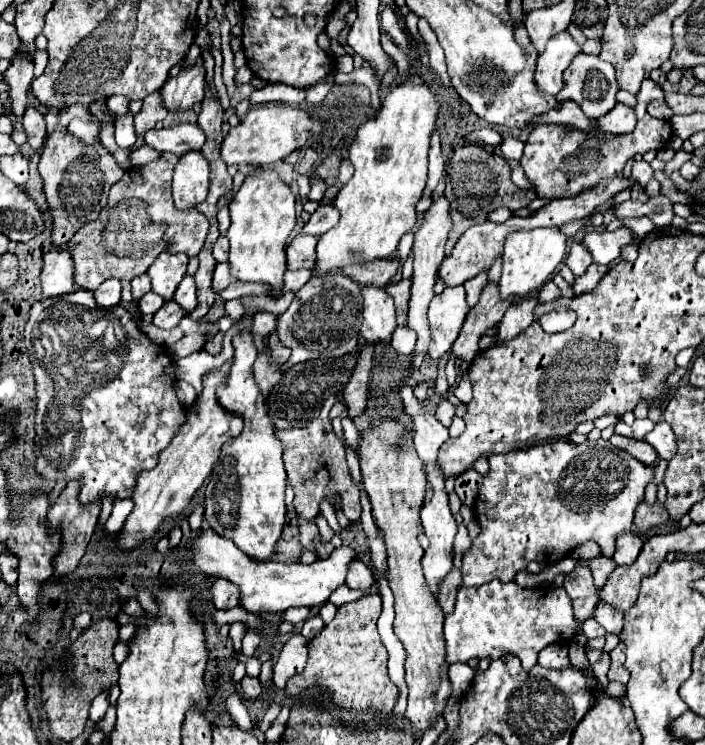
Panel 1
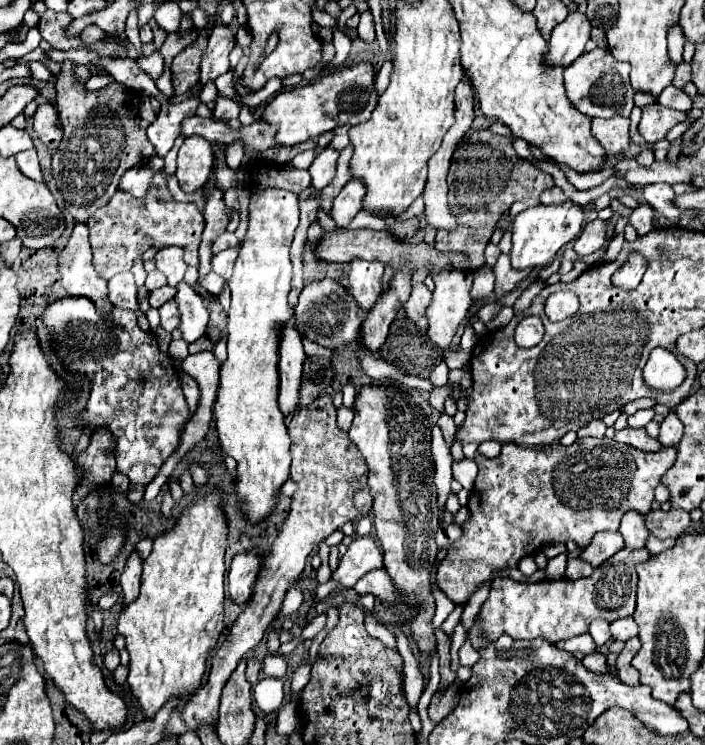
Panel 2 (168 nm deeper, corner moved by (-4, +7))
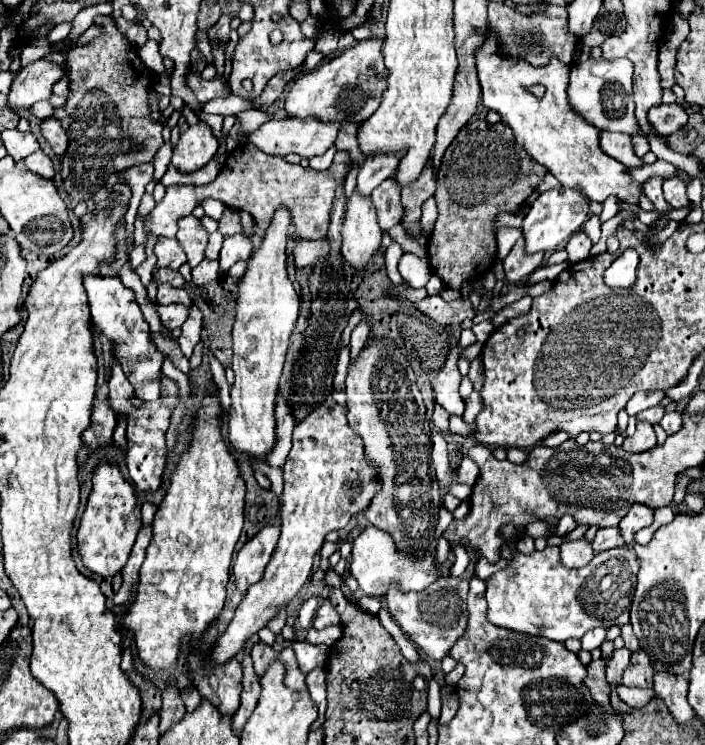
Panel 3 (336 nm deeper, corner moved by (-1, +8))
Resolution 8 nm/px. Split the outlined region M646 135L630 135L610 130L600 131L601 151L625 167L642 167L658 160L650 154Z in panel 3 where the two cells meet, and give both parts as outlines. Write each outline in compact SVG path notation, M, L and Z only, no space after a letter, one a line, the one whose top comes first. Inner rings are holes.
M610 130L600 131L600 147L601 151L610 158L614 158L621 162L625 167L642 167L644 164L652 164L658 160L651 154L638 158L633 150L632 136L622 132L614 132Z
M632 135L632 145L638 158L642 158L645 157L645 155L650 154L650 144L646 135Z

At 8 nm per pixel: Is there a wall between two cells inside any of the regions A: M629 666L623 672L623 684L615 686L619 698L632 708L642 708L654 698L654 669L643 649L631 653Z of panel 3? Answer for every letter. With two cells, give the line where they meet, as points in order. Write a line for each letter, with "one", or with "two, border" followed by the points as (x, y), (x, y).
A: two, border (622, 684), (649, 687), (651, 689)

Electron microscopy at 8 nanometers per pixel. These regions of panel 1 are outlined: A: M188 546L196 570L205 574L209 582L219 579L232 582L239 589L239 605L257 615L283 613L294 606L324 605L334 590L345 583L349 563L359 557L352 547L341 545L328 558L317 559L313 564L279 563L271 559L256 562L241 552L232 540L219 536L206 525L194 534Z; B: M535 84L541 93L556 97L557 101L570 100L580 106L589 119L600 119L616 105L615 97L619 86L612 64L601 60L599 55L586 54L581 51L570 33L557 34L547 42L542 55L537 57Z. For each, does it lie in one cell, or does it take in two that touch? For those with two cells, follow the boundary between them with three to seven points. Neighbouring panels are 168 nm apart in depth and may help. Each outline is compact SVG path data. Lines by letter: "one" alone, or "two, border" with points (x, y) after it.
A: one
B: two, border (580, 51), (563, 70), (564, 87), (556, 96)

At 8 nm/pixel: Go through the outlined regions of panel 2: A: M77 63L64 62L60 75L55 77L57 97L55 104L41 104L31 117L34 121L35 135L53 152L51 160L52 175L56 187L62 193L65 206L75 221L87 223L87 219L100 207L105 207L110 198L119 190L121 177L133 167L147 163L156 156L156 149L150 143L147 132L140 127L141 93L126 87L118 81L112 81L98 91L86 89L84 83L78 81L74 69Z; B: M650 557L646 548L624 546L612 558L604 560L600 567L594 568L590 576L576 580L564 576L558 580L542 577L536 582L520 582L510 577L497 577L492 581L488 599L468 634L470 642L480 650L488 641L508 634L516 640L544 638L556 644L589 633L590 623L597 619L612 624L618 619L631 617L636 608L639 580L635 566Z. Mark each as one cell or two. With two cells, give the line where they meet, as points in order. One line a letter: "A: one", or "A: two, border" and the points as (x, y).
A: two, border (55, 104), (62, 136), (54, 152)
B: one

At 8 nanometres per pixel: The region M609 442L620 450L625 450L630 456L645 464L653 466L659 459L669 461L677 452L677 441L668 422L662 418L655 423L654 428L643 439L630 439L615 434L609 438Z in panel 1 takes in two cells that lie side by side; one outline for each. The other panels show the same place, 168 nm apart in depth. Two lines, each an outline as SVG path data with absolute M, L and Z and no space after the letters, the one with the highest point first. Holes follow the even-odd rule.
M663 418L658 423L655 423L654 428L643 439L644 442L650 444L656 450L659 459L669 461L674 458L677 452L674 431Z
M615 434L609 438L609 442L620 450L625 450L630 456L636 458L645 464L645 466L653 466L659 460L658 453L650 444L644 442L644 439L630 439L622 435Z

